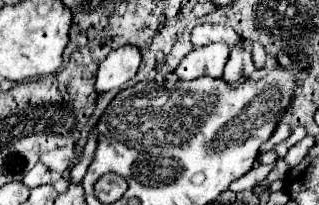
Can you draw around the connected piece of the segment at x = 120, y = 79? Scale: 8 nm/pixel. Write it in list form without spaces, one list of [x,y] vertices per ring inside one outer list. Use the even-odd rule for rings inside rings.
[[[123,46],[113,50],[105,62],[99,66],[95,92],[105,94],[113,88],[121,88],[125,82],[129,82],[139,68],[141,54],[135,46]]]

